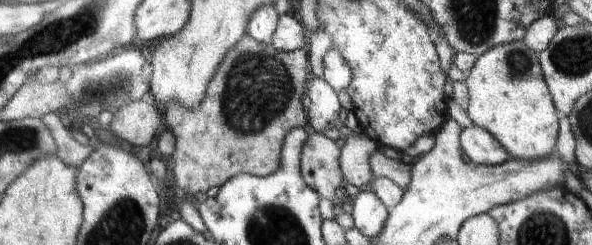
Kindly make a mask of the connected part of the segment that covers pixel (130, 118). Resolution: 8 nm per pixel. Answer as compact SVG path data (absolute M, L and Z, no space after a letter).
M146 100L131 102L123 110L116 112L109 120L115 136L137 146L149 146L155 142L159 128L165 123L165 113L157 103Z

